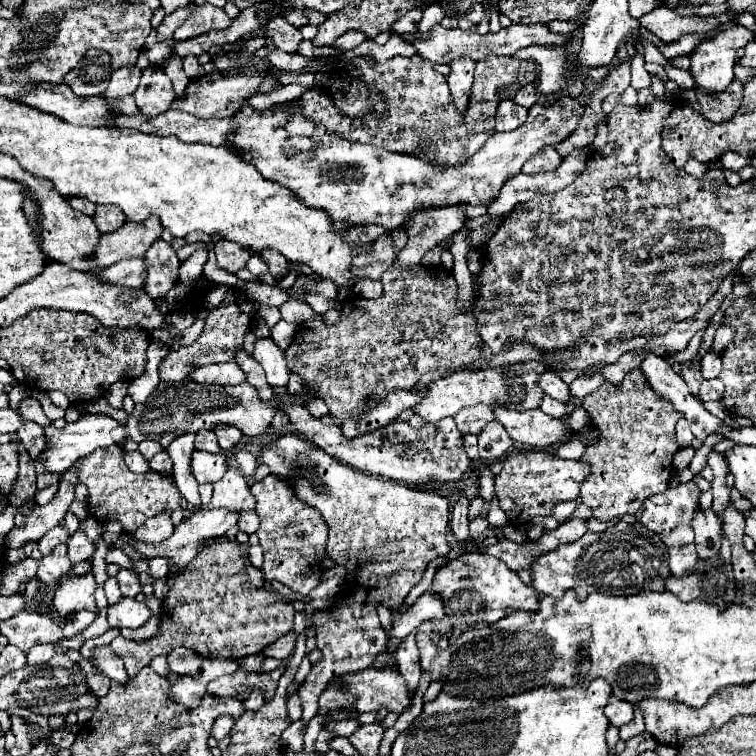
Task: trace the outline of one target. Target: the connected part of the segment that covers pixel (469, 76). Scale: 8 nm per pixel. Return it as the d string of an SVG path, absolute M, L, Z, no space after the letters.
M455 59L449 63L451 65L451 75L447 79L455 107L459 113L467 111L469 105L469 95L471 95L471 85L473 85L473 73L475 73L475 61L471 59Z

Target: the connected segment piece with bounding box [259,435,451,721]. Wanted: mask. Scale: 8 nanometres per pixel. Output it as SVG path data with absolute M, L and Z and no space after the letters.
M283 435L267 449L263 449L259 455L259 463L269 465L271 473L279 473L279 477L295 477L295 491L299 493L299 497L309 505L317 507L323 513L323 519L329 523L329 541L327 541L329 559L333 559L337 565L343 565L347 569L345 591L343 591L347 593L347 597L337 601L329 613L325 611L323 613L325 617L315 617L317 647L323 651L325 657L321 657L319 663L311 667L309 675L303 681L303 687L299 689L299 699L303 703L303 717L311 721L319 711L319 703L317 703L319 693L331 681L331 677L367 669L373 665L375 655L387 649L387 634L383 632L381 623L377 619L375 605L383 603L389 609L397 607L413 589L413 585L421 581L425 567L435 557L447 555L451 551L447 541L449 501L437 493L419 491L383 477L365 475L363 471L339 463L331 455L323 453L323 449L309 445L307 441L295 435Z

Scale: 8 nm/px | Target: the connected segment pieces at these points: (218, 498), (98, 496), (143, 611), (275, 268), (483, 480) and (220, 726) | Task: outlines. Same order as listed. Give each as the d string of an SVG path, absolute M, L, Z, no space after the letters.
M231 467L229 473L215 483L213 497L207 503L207 509L229 509L235 513L253 511L255 499L251 497L249 481L235 467Z
M118 445L105 449L98 448L91 455L78 460L77 475L80 483L88 487L89 515L99 523L119 521L123 531L133 531L147 519L181 507L181 493L171 475L159 473L131 473L123 461L123 451Z
M123 597L117 605L107 609L107 617L109 617L109 625L111 627L139 629L139 627L143 627L149 621L151 609L145 603L139 603L135 599Z
M263 253L263 261L269 265L271 275L283 275L289 269L289 263L281 253Z
M483 471L481 477L479 477L479 485L481 485L481 497L487 501L487 507L489 507L489 501L493 497L493 473L491 471Z
M219 715L217 719L215 719L215 725L213 725L213 729L211 729L211 735L219 741L219 739L223 739L223 737L227 737L229 735L229 731L231 731L231 727L233 727L233 719L231 717L227 717L227 715Z

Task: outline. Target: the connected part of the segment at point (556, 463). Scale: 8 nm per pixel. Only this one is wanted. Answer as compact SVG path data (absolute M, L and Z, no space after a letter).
M511 451L505 461L513 463L505 463L501 473L495 477L497 499L515 527L521 527L537 515L549 515L555 503L577 499L579 483L587 475L587 467L581 461L565 461L543 451Z

